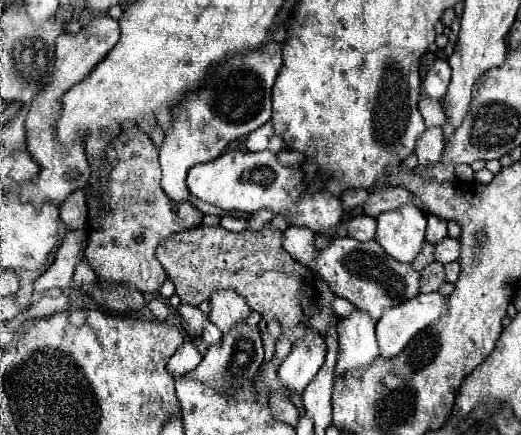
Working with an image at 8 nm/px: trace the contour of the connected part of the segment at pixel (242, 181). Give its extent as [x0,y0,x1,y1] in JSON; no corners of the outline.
[187,150,341,232]

